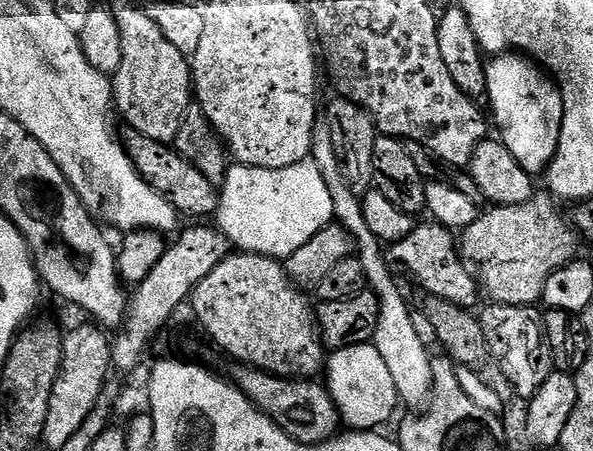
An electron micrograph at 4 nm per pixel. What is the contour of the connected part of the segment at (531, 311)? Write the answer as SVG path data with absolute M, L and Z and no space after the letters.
M491 303L489 307L486 309L483 307L480 312L488 350L494 355L500 370L504 372L519 395L525 398L535 396L552 371L550 343L546 340L543 313L537 312L539 309L534 306Z

